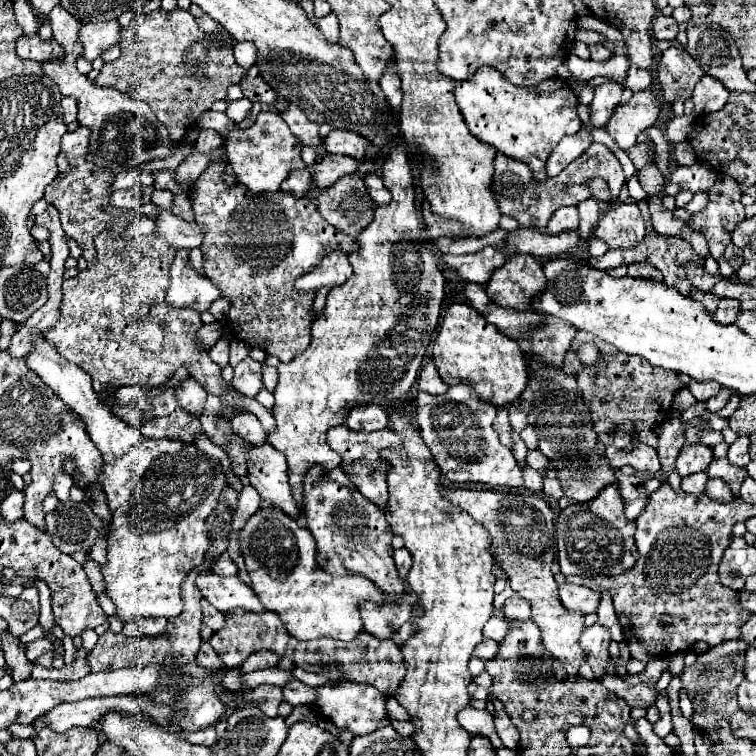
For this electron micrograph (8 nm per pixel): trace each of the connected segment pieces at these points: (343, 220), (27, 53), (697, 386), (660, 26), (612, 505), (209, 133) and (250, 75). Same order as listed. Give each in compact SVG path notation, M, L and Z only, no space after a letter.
M358 173L344 175L332 187L320 191L316 205L320 215L346 235L358 235L372 223L376 211L376 203L372 203Z
M22 35L16 41L16 53L22 59L32 59L32 61L48 61L48 59L62 59L64 49L56 39L42 41L40 35Z
M690 379L688 383L690 393L698 399L698 401L708 401L710 397L716 397L720 391L718 383L696 383L696 379Z
M658 15L658 17L654 19L652 31L654 31L654 37L656 37L656 39L674 41L674 39L676 39L676 35L678 35L678 23L676 23L672 17Z
M606 487L590 503L574 503L564 511L558 511L556 517L556 559L562 565L562 571L568 575L618 575L626 569L632 569L638 557L634 545L636 523L626 519L624 501L616 487Z
M204 129L198 137L198 143L196 143L196 151L198 153L208 153L208 151L214 151L222 145L222 139L218 135L218 131L214 129Z
M256 65L246 71L246 77L240 81L240 89L242 89L244 97L250 101L260 101L260 103L272 105L278 99L276 91L272 91L272 87L268 87L268 83L264 83L264 79L260 79L260 71L256 71Z

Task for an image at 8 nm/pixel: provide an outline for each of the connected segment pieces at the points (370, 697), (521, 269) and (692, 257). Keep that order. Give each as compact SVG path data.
M344 681L344 683L318 687L316 693L318 693L318 709L320 709L320 713L326 719L330 719L332 723L336 723L338 727L352 731L354 735L372 733L372 731L376 731L376 729L380 729L380 727L384 727L388 723L388 715L386 715L386 709L384 709L386 697L380 695L380 691L376 691L376 687L372 687L372 685Z
M516 255L516 259L512 257L506 265L502 265L492 273L492 279L486 283L486 293L500 307L514 311L528 311L532 309L532 299L536 299L536 295L544 291L544 287L546 279L542 271L542 259L536 259L532 255Z
M646 217L646 225L648 225L648 233L646 237L636 245L636 247L630 247L630 249L610 249L606 255L598 257L598 259L590 259L590 265L596 267L596 269L602 269L602 271L608 271L612 267L620 267L620 265L630 265L630 263L650 263L654 265L656 269L660 269L660 273L664 275L664 285L668 287L676 287L682 295L690 295L692 293L692 285L688 285L688 277L686 277L686 271L684 267L688 265L688 261L696 261L696 263L704 263L704 257L696 255L696 251L692 249L692 245L680 237L662 237L654 231L654 227L650 225L650 217Z

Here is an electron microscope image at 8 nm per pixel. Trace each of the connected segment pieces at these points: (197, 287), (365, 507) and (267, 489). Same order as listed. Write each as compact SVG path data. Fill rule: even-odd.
M178 249L170 267L170 289L166 295L168 307L204 313L218 297L220 291L212 285L212 281L208 277L200 277L192 269L188 261L188 249Z
M312 467L304 483L306 493L306 527L316 539L316 561L330 575L362 575L370 579L384 595L390 595L392 601L400 601L408 591L404 581L398 577L392 559L392 529L384 517L384 511L370 503L362 493L330 481L322 475L320 467Z
M270 443L250 445L246 453L246 465L248 479L252 487L260 493L260 497L268 503L274 503L286 515L292 515L292 519L298 521L302 517L302 511L298 509L290 491L284 453L276 451Z

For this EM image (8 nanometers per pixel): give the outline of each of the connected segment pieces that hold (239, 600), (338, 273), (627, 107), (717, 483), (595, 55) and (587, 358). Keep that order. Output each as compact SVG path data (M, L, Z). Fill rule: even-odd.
M202 571L196 577L196 587L204 595L204 599L222 613L234 607L242 607L254 613L264 611L262 603L256 599L256 593L238 577L220 577L210 571Z
M334 249L324 255L324 259L316 265L316 269L296 279L296 289L310 291L310 289L320 289L322 285L334 287L344 283L350 275L352 275L352 265L348 263L348 255L342 249Z
M654 87L638 91L630 97L628 103L614 111L606 131L616 139L620 149L630 149L638 135L658 121L662 103L664 101L658 97Z
M708 479L708 487L704 491L710 499L716 499L716 501L722 501L722 503L728 503L734 499L728 483L724 483L722 479Z
M592 43L592 45L588 45L588 49L590 49L590 59L594 59L594 61L608 61L610 59L610 51L600 43L596 43L596 45Z
M584 343L584 345L580 347L580 351L578 351L578 357L580 357L582 363L594 365L594 363L600 359L600 353L598 353L598 349L596 349L592 343Z

